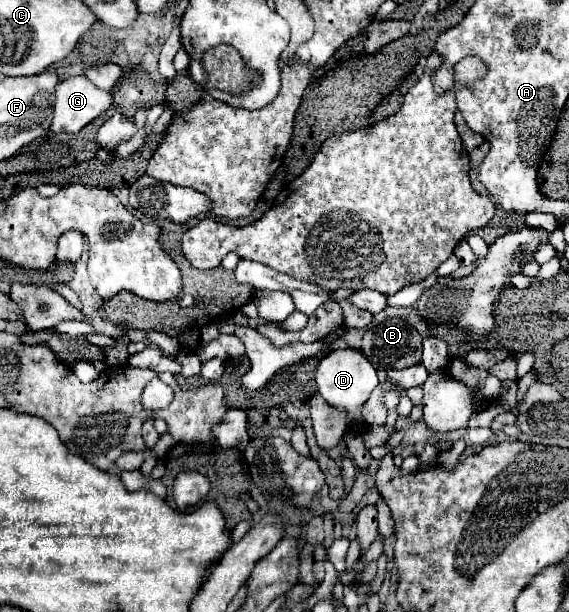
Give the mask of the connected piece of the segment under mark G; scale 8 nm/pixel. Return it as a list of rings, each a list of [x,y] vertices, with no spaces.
[[[69,77],[69,79],[61,81],[55,89],[55,105],[53,105],[55,117],[51,123],[51,131],[53,133],[59,133],[59,131],[77,133],[79,129],[89,125],[93,119],[107,113],[111,109],[111,105],[113,105],[113,95],[109,91],[95,87],[87,77]]]

